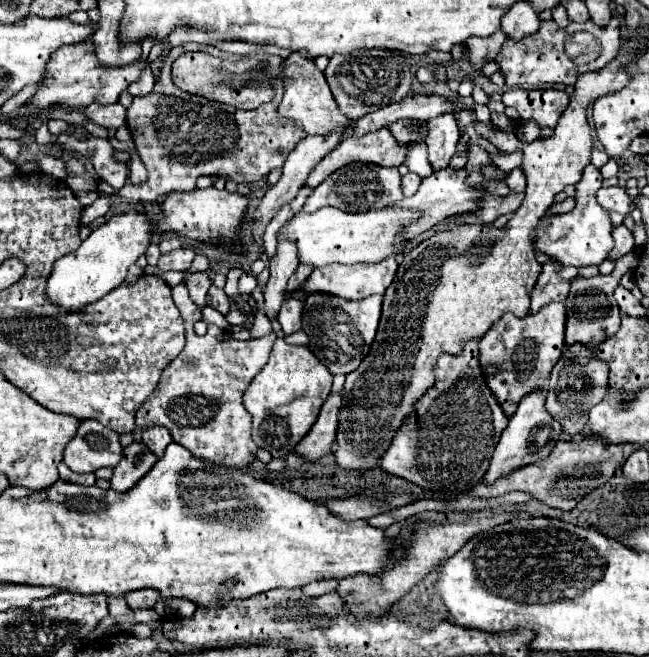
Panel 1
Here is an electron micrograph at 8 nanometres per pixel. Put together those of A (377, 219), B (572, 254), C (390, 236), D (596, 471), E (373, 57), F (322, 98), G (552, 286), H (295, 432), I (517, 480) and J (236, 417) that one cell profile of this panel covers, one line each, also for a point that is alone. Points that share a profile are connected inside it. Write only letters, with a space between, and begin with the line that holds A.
A C
B
D I
E
F
G
H
J

